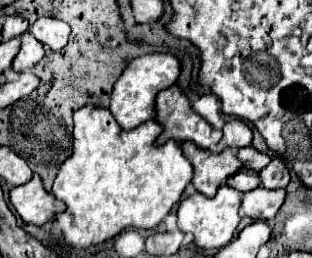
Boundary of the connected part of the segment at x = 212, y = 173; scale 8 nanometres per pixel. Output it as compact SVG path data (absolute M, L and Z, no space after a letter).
M184 141L182 151L194 167L192 183L196 185L196 191L204 193L206 197L214 197L218 187L244 167L230 149L224 149L222 153L212 153L208 149L200 149L194 141Z

